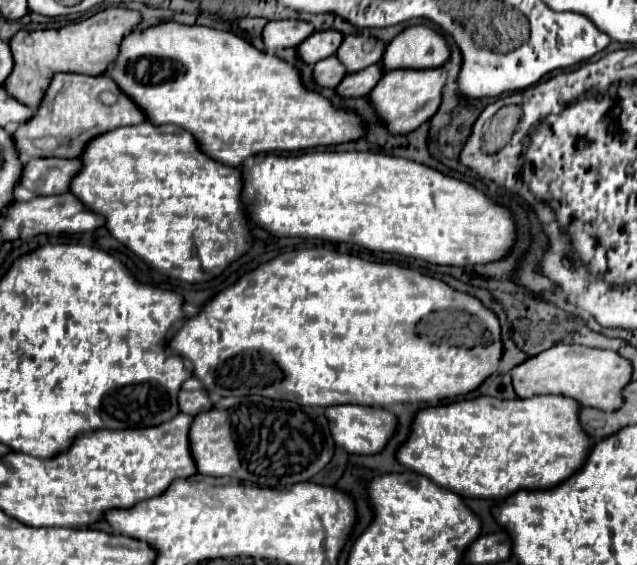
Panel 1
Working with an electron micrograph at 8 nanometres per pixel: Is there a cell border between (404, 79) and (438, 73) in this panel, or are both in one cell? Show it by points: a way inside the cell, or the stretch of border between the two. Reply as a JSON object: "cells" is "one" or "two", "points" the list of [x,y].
{"cells":"one","points":[[421,84]]}

